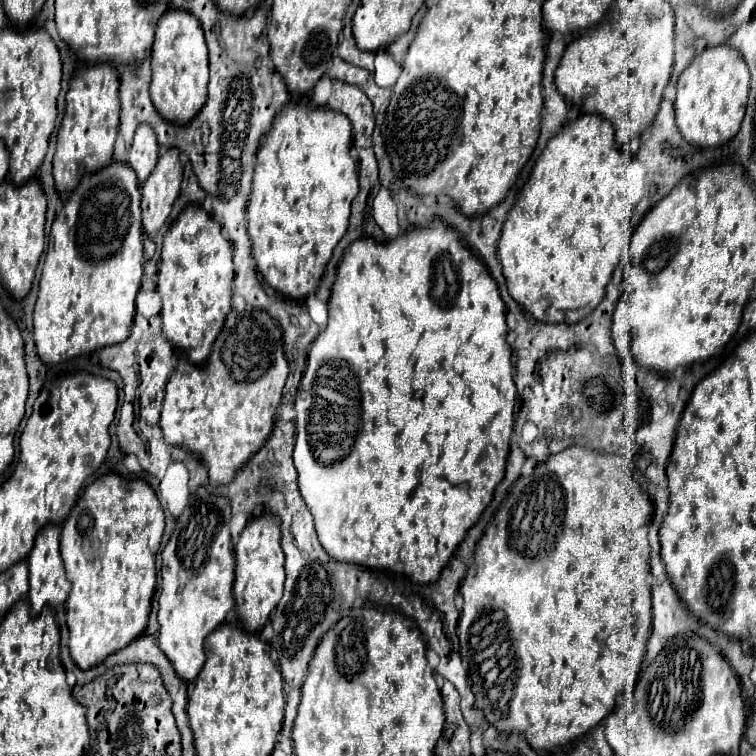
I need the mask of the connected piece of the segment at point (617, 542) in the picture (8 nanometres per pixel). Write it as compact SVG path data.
M568 447L556 455L550 455L544 463L538 463L528 477L520 477L510 493L508 499L500 505L494 515L494 521L486 527L484 537L476 545L474 561L466 571L462 581L460 593L464 599L462 615L458 621L458 639L460 639L460 655L468 663L470 677L476 679L476 707L484 711L488 723L492 723L498 731L518 731L526 737L528 745L536 751L550 751L554 747L562 747L576 737L584 735L592 727L596 727L616 705L616 697L624 691L630 683L636 683L640 663L646 653L646 637L652 629L652 615L650 615L650 587L648 587L648 573L650 573L650 545L648 545L648 529L650 519L654 513L654 503L650 493L638 483L646 481L640 473L636 479L630 477L626 471L632 471L632 465L616 453L604 453L588 447Z

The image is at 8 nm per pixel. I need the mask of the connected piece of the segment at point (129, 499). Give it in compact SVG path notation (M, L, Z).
M108 473L84 487L80 499L62 523L60 553L64 559L68 581L72 583L66 617L70 629L70 655L82 669L102 663L108 655L124 649L148 625L150 601L156 589L156 551L164 533L164 513L154 489L142 479L124 479Z

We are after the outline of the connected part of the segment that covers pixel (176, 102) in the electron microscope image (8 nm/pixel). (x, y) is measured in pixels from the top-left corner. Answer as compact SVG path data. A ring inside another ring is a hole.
M170 9L158 19L154 43L152 43L152 83L150 97L158 113L172 121L186 125L192 115L202 109L208 85L208 49L204 31L196 15L184 9Z

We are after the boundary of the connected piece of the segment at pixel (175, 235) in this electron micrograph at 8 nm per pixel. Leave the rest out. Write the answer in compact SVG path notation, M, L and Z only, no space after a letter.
M188 203L164 237L162 257L158 263L156 291L162 299L160 319L162 319L162 331L166 339L172 345L188 349L186 353L194 363L204 363L204 359L208 357L208 351L212 349L214 339L220 333L220 327L224 325L228 311L232 309L232 291L230 291L232 277L234 277L234 265L232 265L230 241L222 235L220 225L198 203Z

